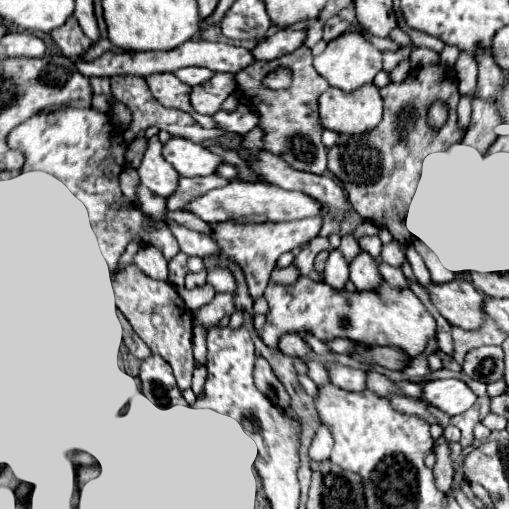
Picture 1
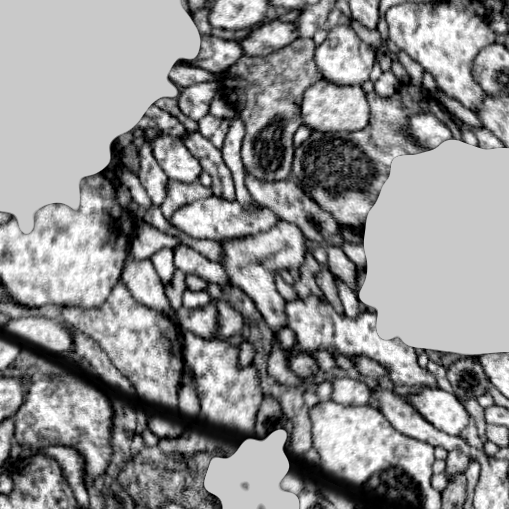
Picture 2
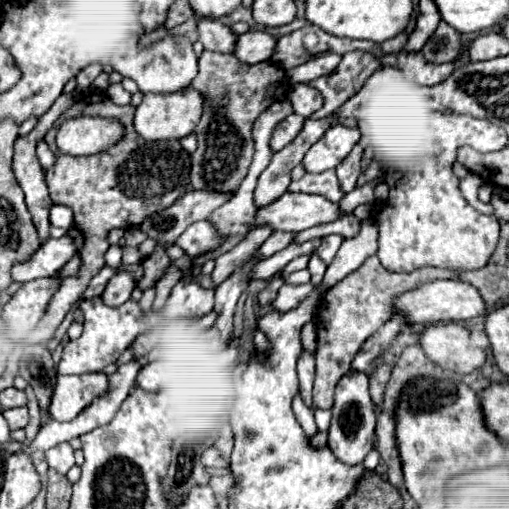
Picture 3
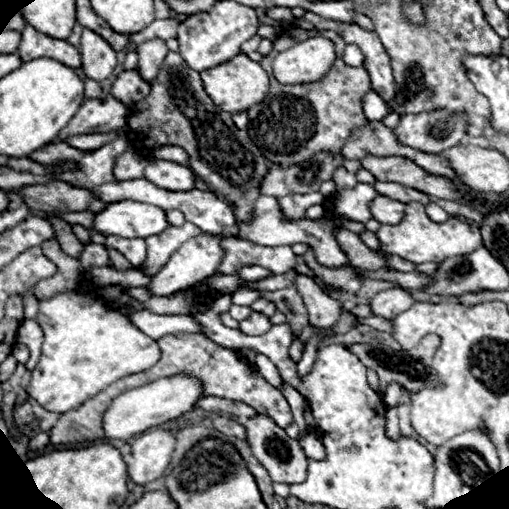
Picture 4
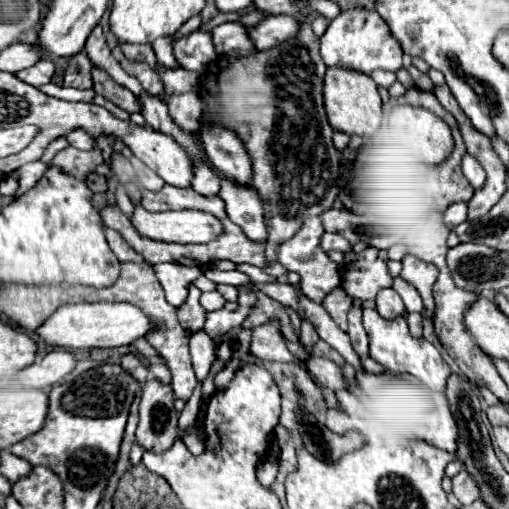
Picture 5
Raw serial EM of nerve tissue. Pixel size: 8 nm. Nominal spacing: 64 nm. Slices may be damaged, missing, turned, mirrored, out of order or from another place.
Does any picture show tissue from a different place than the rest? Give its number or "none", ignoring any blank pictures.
none

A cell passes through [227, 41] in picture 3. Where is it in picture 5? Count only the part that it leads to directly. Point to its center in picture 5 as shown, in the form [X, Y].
[277, 28]

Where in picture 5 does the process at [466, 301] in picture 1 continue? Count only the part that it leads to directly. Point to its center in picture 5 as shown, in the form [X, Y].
[493, 334]

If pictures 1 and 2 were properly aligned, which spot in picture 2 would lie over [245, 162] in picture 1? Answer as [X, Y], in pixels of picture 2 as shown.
[225, 167]

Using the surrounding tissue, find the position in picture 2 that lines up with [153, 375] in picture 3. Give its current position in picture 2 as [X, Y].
[347, 392]

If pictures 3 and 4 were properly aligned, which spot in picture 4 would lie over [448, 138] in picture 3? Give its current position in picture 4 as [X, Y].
[18, 283]

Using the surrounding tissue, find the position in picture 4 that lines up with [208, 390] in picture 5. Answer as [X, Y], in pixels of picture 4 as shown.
[306, 408]

